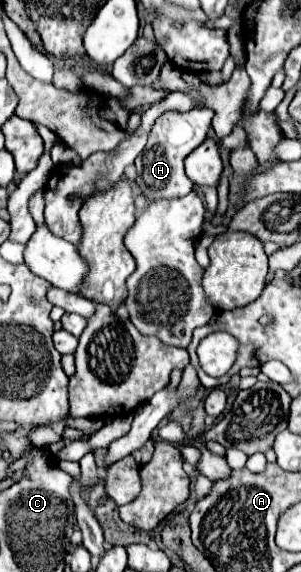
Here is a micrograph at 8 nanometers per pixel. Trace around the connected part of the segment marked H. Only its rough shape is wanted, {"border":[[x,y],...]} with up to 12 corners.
{"border":[[211,109],[157,119],[135,181],[149,201],[193,191],[183,161],[207,139]]}

